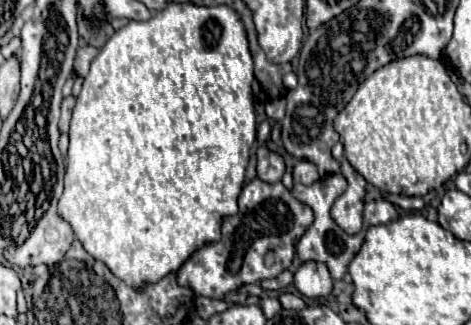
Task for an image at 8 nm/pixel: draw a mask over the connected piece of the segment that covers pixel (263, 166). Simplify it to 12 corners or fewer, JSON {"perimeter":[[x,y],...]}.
{"perimeter":[[265,146],[257,148],[257,176],[279,182],[285,162]]}

